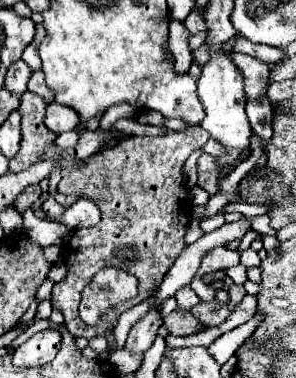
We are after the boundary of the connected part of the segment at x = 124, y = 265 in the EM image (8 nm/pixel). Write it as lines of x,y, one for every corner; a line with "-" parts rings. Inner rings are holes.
195,125
185,131
171,131
171,133
159,135
159,137
127,137
127,139
123,139
123,143
119,143
119,147
103,151
103,155
95,155
95,159
91,159
91,163
87,163
87,167
81,167
81,169
71,167
75,163
73,157
61,159
63,171
61,171
59,193
87,197
101,209
101,221
95,227
75,229
71,239
67,241
67,259
65,259
67,275
65,275
65,279
61,279
59,283
53,285
53,293
51,293
51,305
53,305
53,309
63,313
65,325
71,335
85,337
85,339
105,337
107,331
113,331
113,327
117,323
119,315
115,313
113,317
109,317
109,323
91,327
91,325
83,323
77,313
81,291
91,281
91,275
95,275
95,271
99,271
99,267
113,265
113,267
119,267
137,277
139,295
137,295
137,299
131,299
127,303
127,309
145,301
151,295
151,291
161,285
163,275
169,271
169,267
173,265
173,261
185,247
185,227
191,219
193,203
187,193
189,189
183,183
183,163
195,149
201,149
209,141
209,137
211,135
207,135
207,131
203,127

